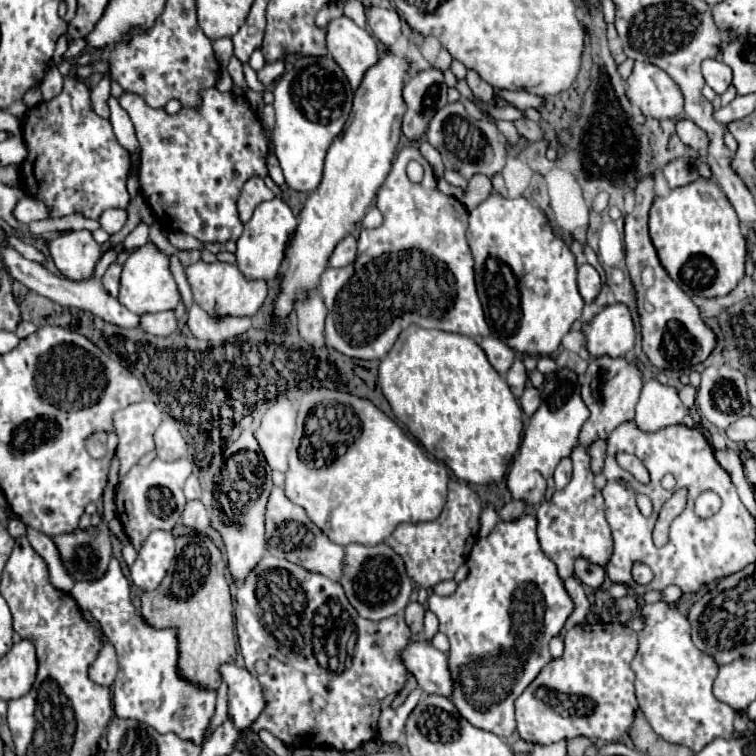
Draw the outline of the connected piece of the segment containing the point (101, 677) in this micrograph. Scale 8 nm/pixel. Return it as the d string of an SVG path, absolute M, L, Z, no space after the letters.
M105 643L99 657L89 667L89 679L97 685L109 687L109 685L113 685L115 673L117 673L117 657L113 653L113 647L109 643Z

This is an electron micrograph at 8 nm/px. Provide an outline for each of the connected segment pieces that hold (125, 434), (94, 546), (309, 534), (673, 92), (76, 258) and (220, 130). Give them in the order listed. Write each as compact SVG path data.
M139 401L113 415L115 435L119 437L117 457L125 475L145 453L155 449L153 435L161 425L161 411L153 401Z
M105 523L87 531L77 529L75 533L53 537L53 541L75 581L101 577L101 573L105 573L111 559L111 539Z
M273 487L271 495L269 495L265 523L267 523L267 543L269 543L271 555L277 557L277 551L283 551L287 561L297 563L307 571L321 573L321 575L329 577L331 581L339 581L343 577L343 559L345 559L343 547L329 541L329 537L307 517L305 509L293 505L285 497L281 487Z
M637 61L627 85L627 97L645 117L675 119L683 113L683 93L661 67Z
M69 231L59 235L47 241L47 249L55 267L71 281L89 279L101 257L101 247L95 243L91 231Z
M215 87L205 89L201 93L203 103L195 109L181 109L177 115L167 115L165 109L153 109L141 101L141 97L133 93L123 93L119 97L121 107L129 113L135 135L141 145L141 193L149 207L155 213L157 223L167 231L187 233L203 243L227 243L231 239L239 239L243 233L243 225L237 215L237 197L241 185L253 175L267 175L265 157L267 157L267 139L263 135L261 121L249 107L243 95L221 93Z

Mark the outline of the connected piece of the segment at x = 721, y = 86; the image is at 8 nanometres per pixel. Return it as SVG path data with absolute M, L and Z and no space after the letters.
M705 59L701 65L701 71L703 71L707 85L717 95L723 95L733 81L733 71L729 69L729 65L725 65L723 61L717 61L717 59Z

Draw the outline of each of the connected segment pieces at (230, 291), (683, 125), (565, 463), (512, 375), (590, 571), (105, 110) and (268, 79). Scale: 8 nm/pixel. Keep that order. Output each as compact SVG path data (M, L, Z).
M191 263L185 267L185 275L187 281L191 285L195 303L201 305L209 315L255 315L259 311L259 307L263 305L263 301L267 299L267 283L259 281L259 279L247 279L237 265L231 263Z
M681 117L681 119L677 119L675 121L675 127L677 127L677 135L679 135L679 139L687 145L687 147L691 147L691 149L695 149L695 151L705 151L707 149L707 133L701 129L701 127L697 127L693 121L689 121L689 117Z
M563 459L555 469L555 487L557 491L565 489L571 479L571 459Z
M519 357L513 361L513 365L511 365L511 369L507 371L505 377L507 377L507 383L509 383L513 395L521 397L521 393L525 389L525 381L527 381L527 369L525 369L525 365Z
M579 557L575 561L575 577L583 585L589 585L589 587L597 589L597 587L601 587L601 583L605 579L605 569L595 565L595 563L589 563L589 559L585 559L585 557Z
M103 75L103 79L93 87L91 91L91 105L93 105L93 111L103 117L103 119L109 119L109 107L107 107L107 99L111 95L111 77L109 75Z
M279 59L279 61L267 63L267 65L257 73L257 77L259 77L259 81L261 81L261 83L271 85L271 83L275 83L275 81L279 79L279 75L283 73L283 69L285 69L285 65L283 65L283 61Z

